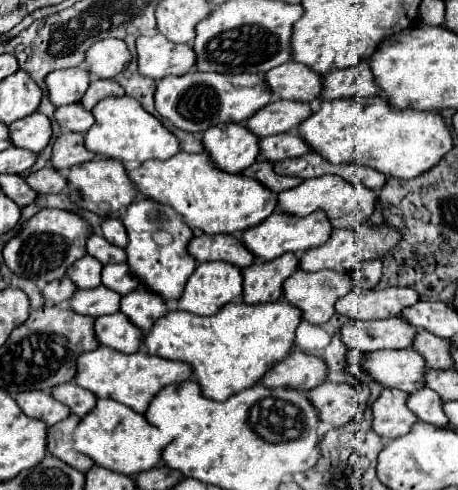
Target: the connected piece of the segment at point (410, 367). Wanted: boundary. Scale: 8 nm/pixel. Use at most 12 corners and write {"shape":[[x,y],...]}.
{"shape":[[416,349],[350,351],[348,371],[408,395],[426,387]]}

